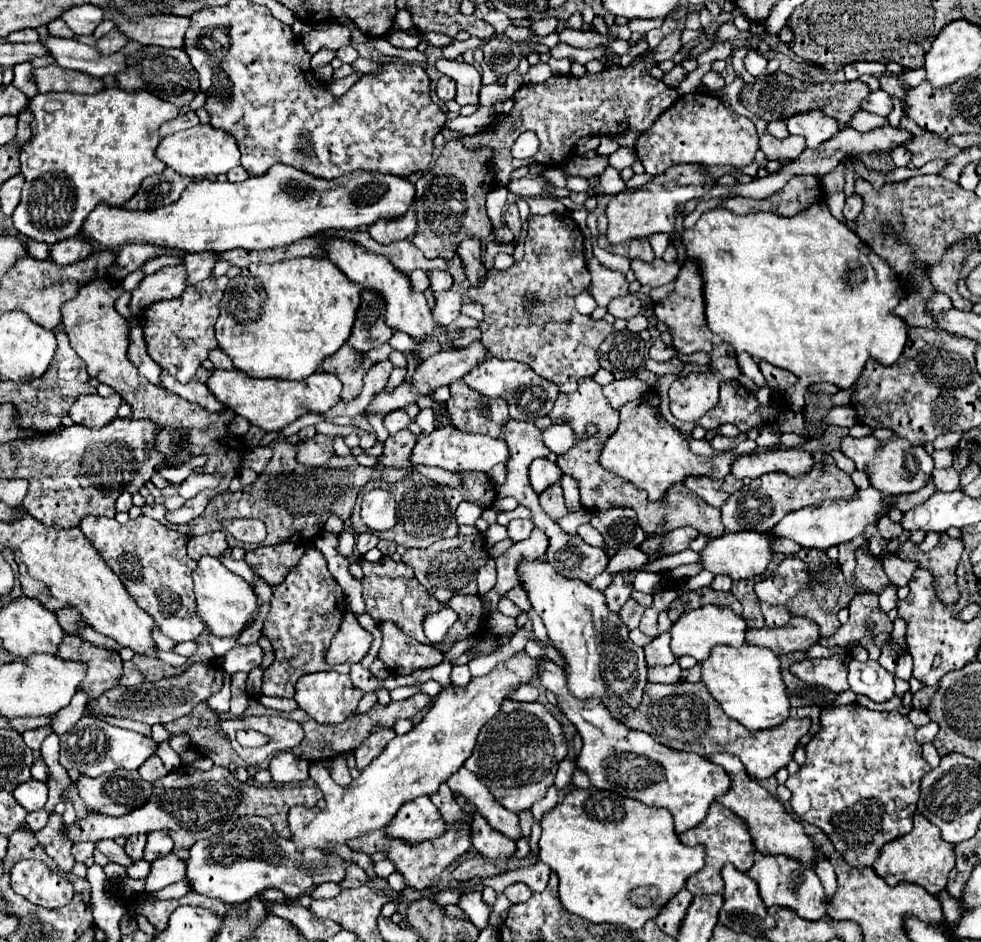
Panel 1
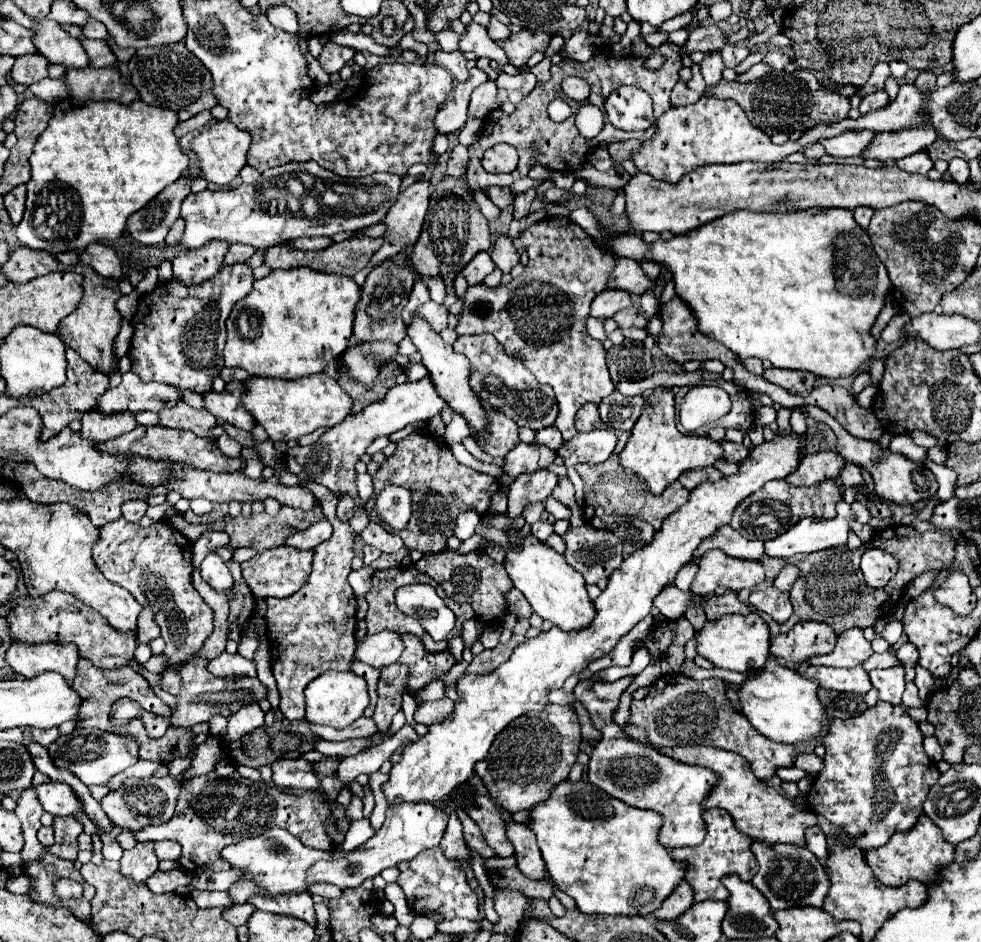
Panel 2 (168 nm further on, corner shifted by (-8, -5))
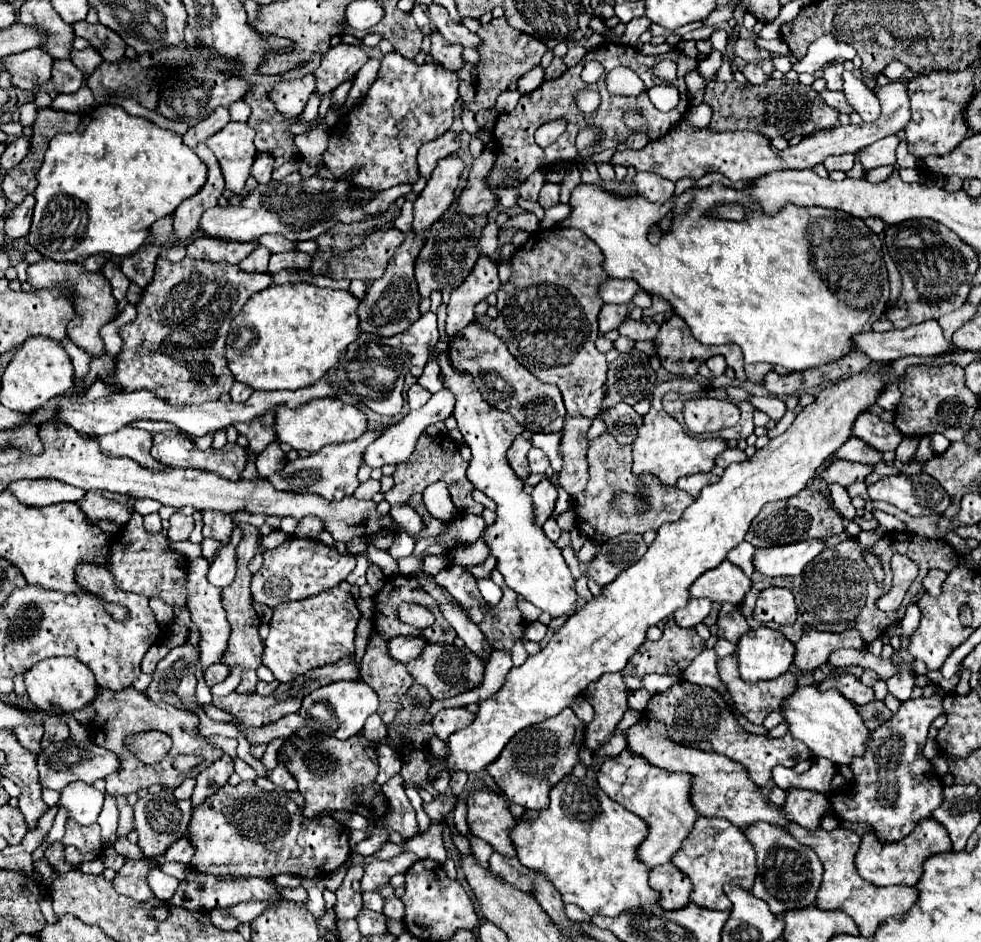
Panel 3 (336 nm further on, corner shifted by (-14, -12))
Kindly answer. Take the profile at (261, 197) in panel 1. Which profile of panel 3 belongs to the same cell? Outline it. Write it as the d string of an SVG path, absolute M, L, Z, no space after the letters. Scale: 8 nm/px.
M289 175L283 181L273 181L269 185L257 185L243 201L235 207L213 207L207 209L201 217L199 229L209 237L223 237L227 241L257 241L265 233L281 233L291 241L307 241L315 239L323 231L331 229L337 221L353 223L355 219L363 219L365 215L383 215L391 203L395 203L401 195L409 193L411 185L395 185L387 191L377 193L377 197L367 205L347 207L349 199L349 183L345 181L325 181L319 175L301 181L301 177Z

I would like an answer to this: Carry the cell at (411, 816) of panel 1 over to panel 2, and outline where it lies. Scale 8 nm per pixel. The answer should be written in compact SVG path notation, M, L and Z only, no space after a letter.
M429 802L417 804L395 804L387 808L387 820L375 836L371 836L363 846L343 852L343 850L311 850L301 844L287 830L271 828L259 836L245 838L229 848L221 850L221 856L233 870L243 870L237 882L233 882L227 890L233 904L245 904L251 896L277 896L291 892L305 892L311 884L329 882L343 888L361 886L365 880L377 876L383 868L395 866L403 860L415 858L419 852L427 848L439 846L443 832L447 828L447 812L433 808Z

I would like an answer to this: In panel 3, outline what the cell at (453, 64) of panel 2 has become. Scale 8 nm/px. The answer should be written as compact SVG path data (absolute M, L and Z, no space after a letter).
M431 31L429 39L431 39L429 55L437 63L441 63L445 69L451 69L451 71L459 71L463 67L463 59L461 59L463 47L461 45L453 45L453 43L445 41L439 31Z

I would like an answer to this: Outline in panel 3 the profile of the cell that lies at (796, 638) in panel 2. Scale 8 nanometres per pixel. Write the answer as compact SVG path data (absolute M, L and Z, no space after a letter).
M807 629L803 637L795 643L795 647L797 647L795 665L801 671L813 671L821 667L835 649L841 647L861 649L865 647L865 641L863 637L859 637L859 631L855 629L847 629L843 633L821 633L817 629Z

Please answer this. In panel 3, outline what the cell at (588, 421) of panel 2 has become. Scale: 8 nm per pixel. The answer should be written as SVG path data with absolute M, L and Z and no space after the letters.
M609 433L591 441L587 463L589 483L579 495L573 495L573 507L577 509L579 531L597 543L605 543L627 531L645 533L647 529L657 529L663 523L677 521L685 511L685 503L693 503L691 495L677 487L659 483L655 475L633 475L631 447L619 445Z

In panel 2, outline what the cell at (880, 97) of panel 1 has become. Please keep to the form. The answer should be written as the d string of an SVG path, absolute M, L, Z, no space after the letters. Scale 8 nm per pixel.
M879 90L879 92L863 96L863 100L859 104L859 112L867 114L867 112L873 112L873 110L881 110L881 108L885 108L885 104L889 104L889 96L887 96L885 90Z

